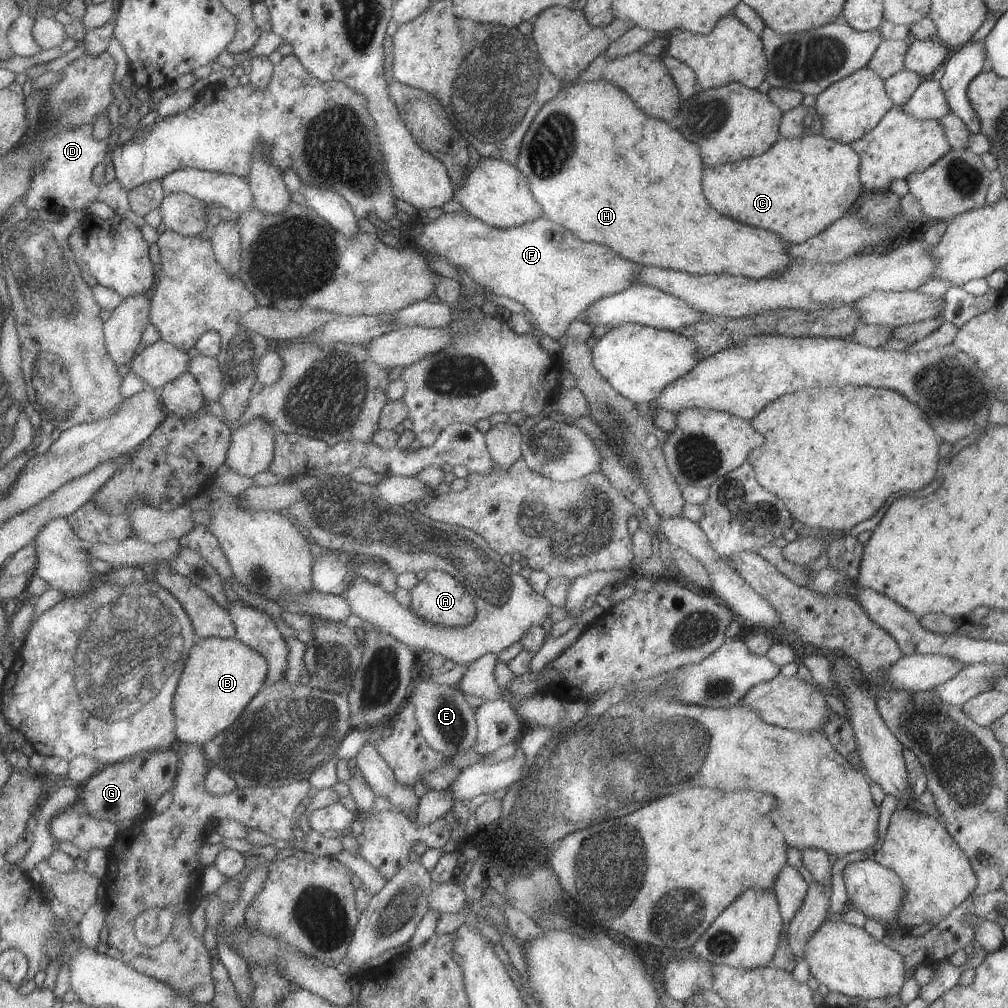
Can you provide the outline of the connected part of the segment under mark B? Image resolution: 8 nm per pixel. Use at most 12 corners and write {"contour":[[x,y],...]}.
{"contour":[[197,639],[172,696],[175,740],[199,746],[263,687],[265,659]]}

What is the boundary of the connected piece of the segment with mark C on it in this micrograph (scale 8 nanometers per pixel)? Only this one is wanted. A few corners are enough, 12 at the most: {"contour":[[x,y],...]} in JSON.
{"contour":[[823,135],[703,170],[719,214],[799,244],[863,192]]}

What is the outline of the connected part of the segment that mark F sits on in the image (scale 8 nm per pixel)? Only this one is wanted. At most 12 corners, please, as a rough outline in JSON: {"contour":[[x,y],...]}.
{"contour":[[545,216],[420,218],[417,245],[562,340],[641,266]]}

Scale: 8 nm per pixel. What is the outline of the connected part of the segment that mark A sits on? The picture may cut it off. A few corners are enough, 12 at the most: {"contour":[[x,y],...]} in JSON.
{"contour":[[426,571],[408,607],[424,621],[467,626],[476,613],[449,573]]}

